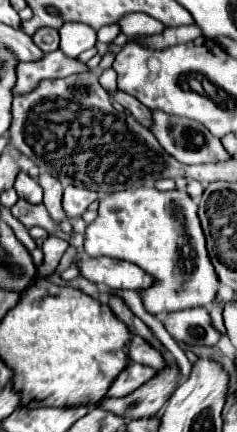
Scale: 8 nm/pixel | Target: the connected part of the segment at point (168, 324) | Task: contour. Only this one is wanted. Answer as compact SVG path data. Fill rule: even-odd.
M207 308L173 312L163 320L163 326L175 342L187 346L215 346L221 338L221 334L211 326Z

